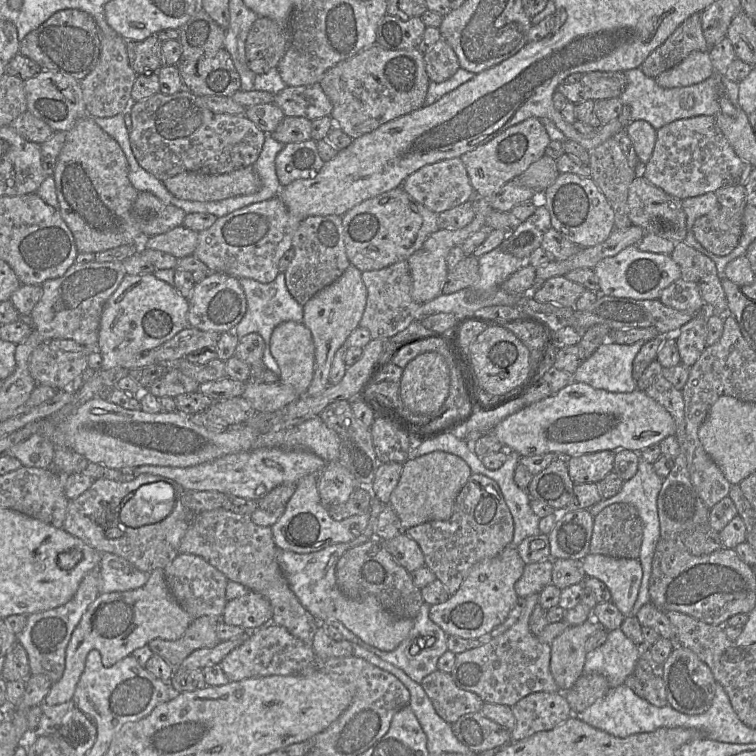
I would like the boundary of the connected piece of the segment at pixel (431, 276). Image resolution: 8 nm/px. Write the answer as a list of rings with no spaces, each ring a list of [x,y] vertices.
[[[475,196],[473,197],[473,210],[474,219],[467,226],[461,229],[439,229],[432,233],[422,247],[407,259],[412,279],[411,296],[416,303],[422,305],[435,299],[441,293],[449,272],[447,257],[450,250],[455,246],[461,246],[467,238],[486,225],[486,217],[493,209],[488,198]]]

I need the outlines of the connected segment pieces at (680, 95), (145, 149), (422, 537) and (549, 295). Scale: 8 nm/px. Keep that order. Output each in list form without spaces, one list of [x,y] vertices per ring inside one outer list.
[[[640,68],[631,69],[624,73],[627,83],[619,96],[620,101],[630,108],[631,121],[644,120],[655,130],[679,119],[695,116],[715,116],[720,110],[718,100],[722,93],[725,93],[737,108],[738,83],[717,73],[700,83],[670,89],[660,87],[654,78],[647,77]]]
[[[186,88],[170,95],[159,92],[137,101],[131,106],[130,116],[132,128],[129,141],[132,152],[139,165],[160,181],[183,172],[224,174],[253,165],[261,153],[267,135],[245,114],[231,115],[211,111],[202,97]]]
[[[472,473],[458,493],[448,520],[425,522],[406,529],[406,534],[420,546],[425,566],[453,595],[474,565],[496,556],[511,544],[514,521],[499,485],[483,474]]]
[[[556,276],[546,280],[542,287],[532,291],[531,297],[540,303],[553,303],[565,307],[574,307],[577,299],[586,291],[586,288],[572,282],[564,276]]]

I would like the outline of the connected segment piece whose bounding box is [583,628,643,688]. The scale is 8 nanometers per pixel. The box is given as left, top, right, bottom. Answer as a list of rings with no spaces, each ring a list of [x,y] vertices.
[[[617,628],[608,631],[604,644],[586,653],[583,673],[602,674],[611,688],[616,688],[624,684],[626,678],[634,672],[642,655],[642,649]]]

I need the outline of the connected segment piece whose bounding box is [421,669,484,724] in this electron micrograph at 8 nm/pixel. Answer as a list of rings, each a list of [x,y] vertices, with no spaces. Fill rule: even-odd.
[[[438,669],[425,676],[421,686],[436,713],[450,724],[465,714],[480,712],[484,704],[474,692],[459,688],[450,673]]]

